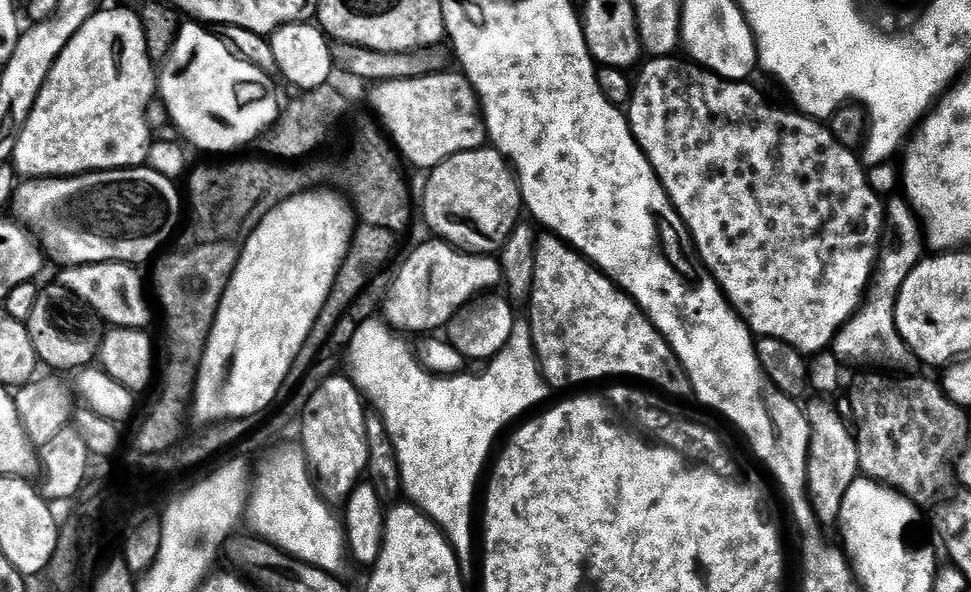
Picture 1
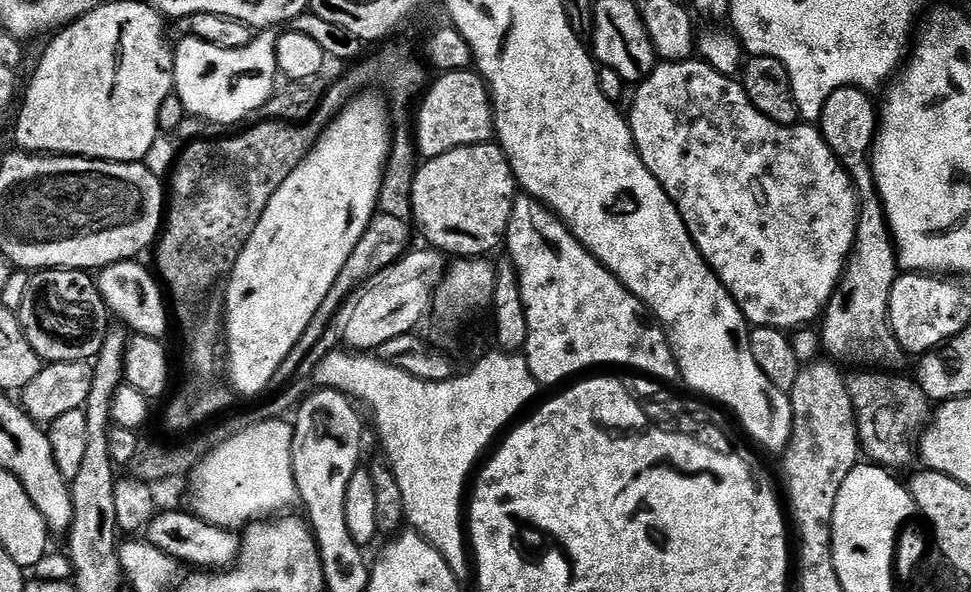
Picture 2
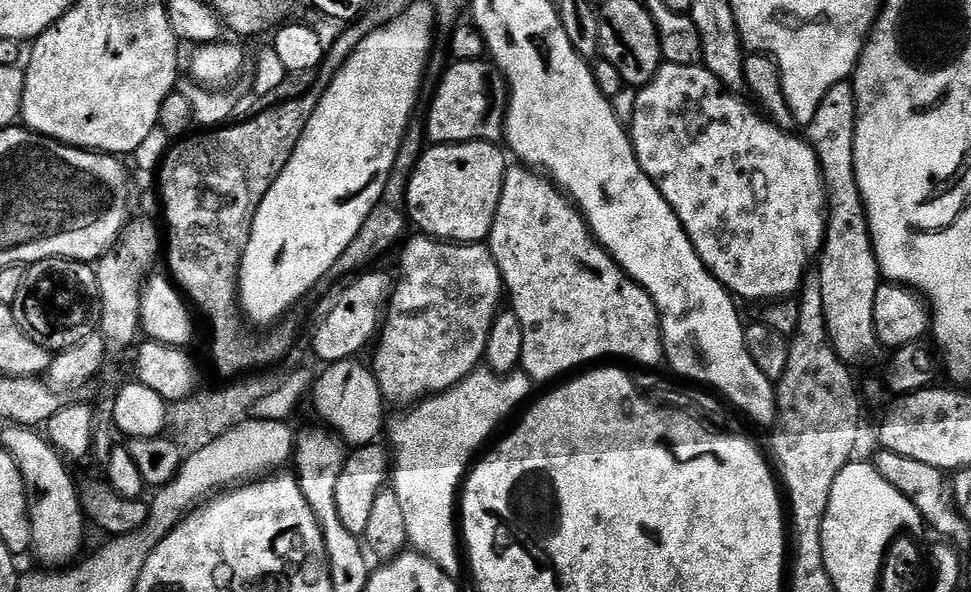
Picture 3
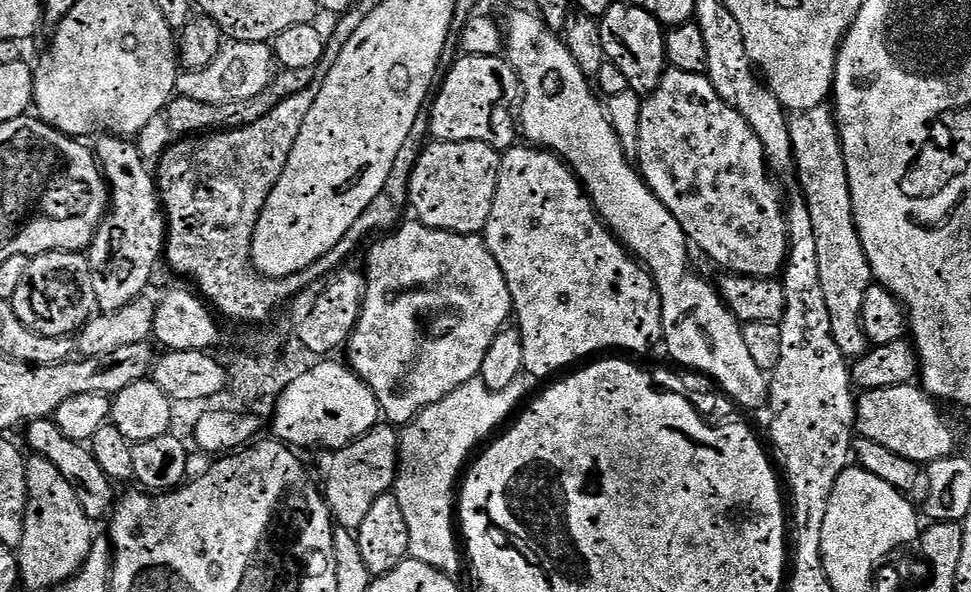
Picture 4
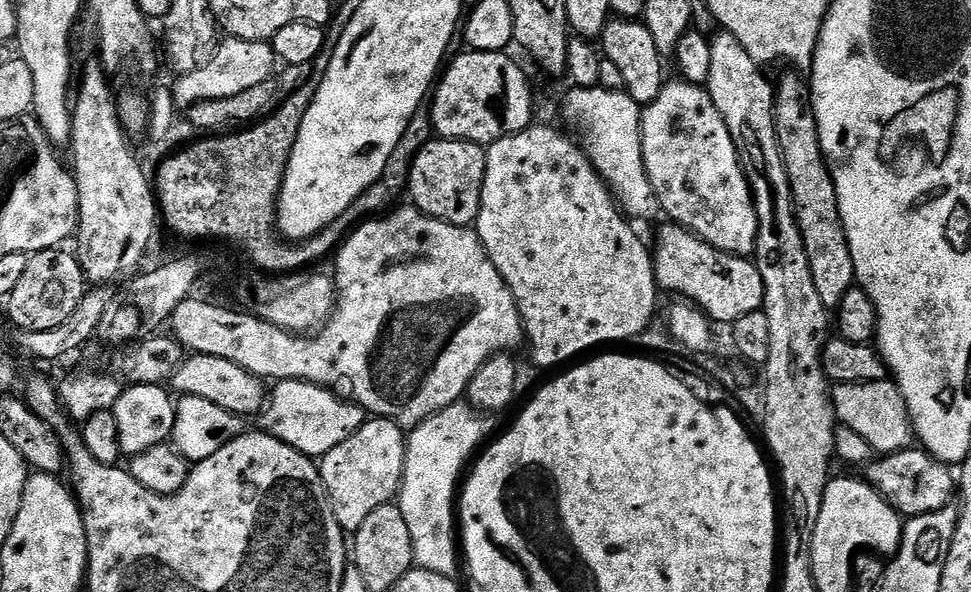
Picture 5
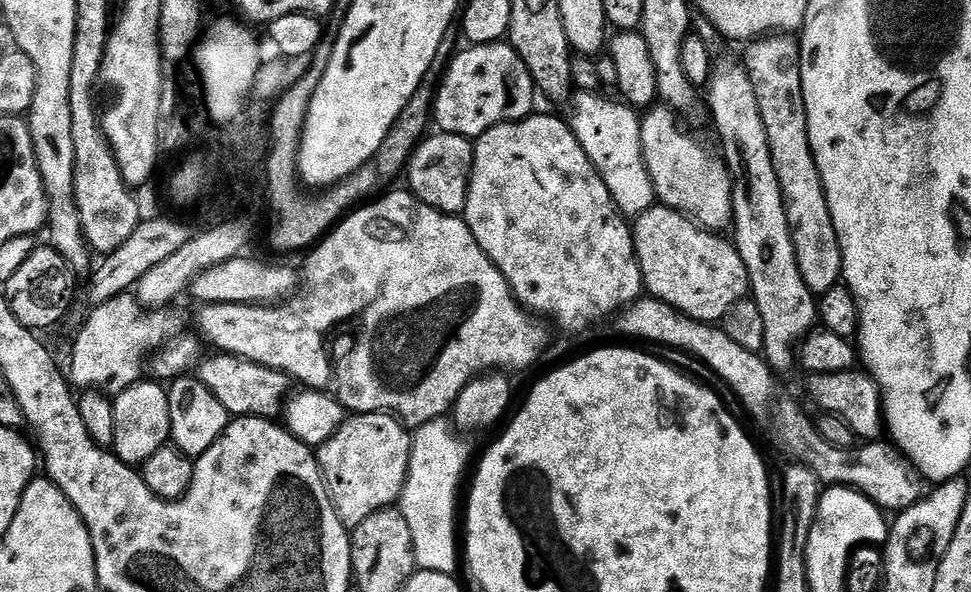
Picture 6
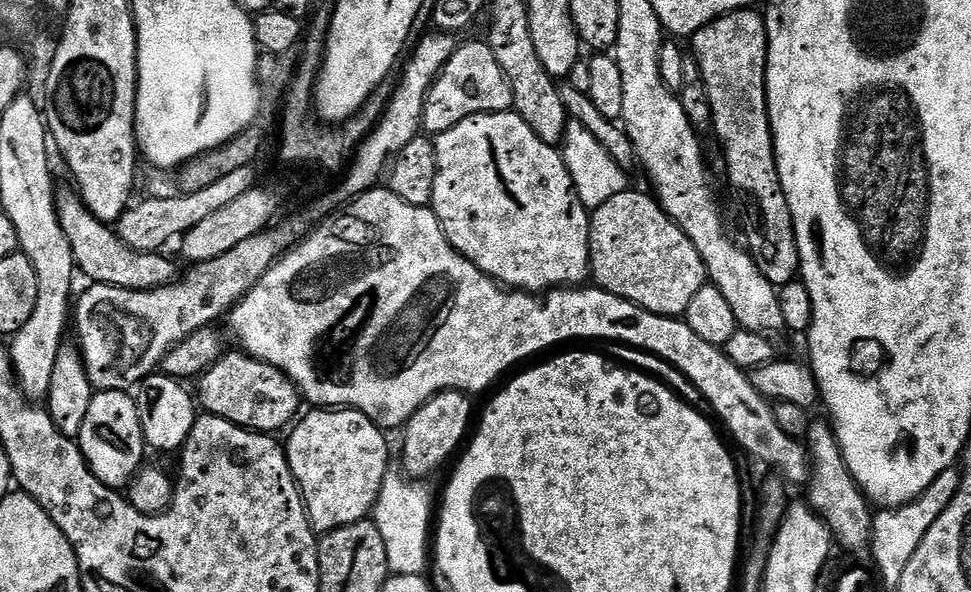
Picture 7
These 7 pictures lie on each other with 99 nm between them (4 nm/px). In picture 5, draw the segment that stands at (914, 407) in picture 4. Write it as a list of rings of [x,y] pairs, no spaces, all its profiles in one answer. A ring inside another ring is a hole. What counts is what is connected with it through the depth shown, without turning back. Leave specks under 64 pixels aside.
[[[885,378],[869,382],[837,383],[833,387],[833,404],[837,421],[866,438],[875,453],[887,454],[913,447],[912,420],[895,381]]]

